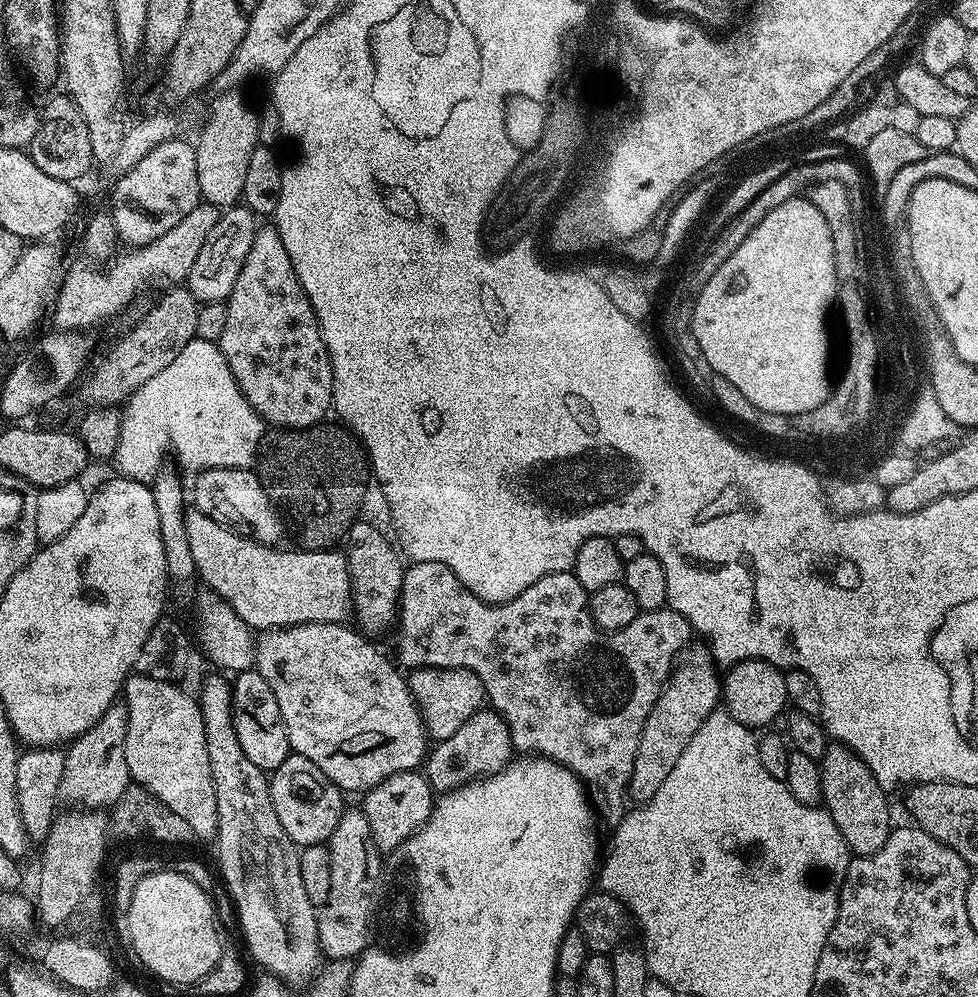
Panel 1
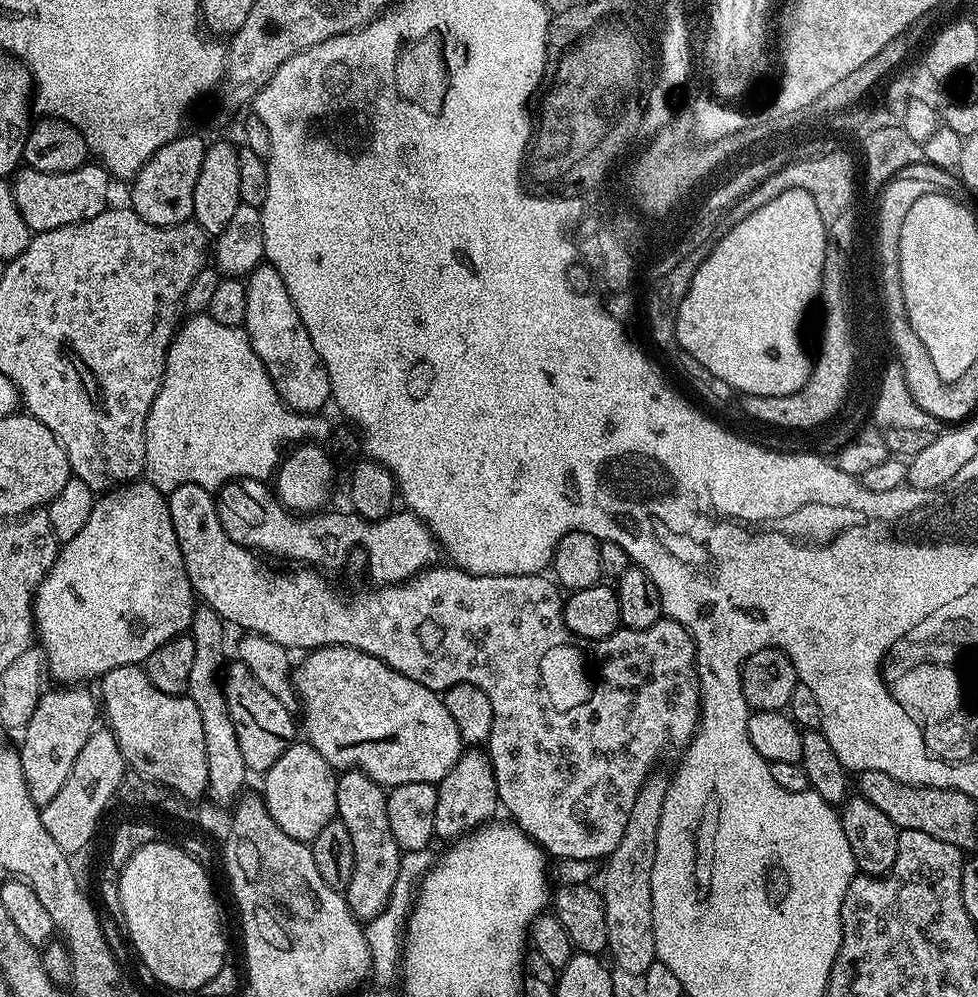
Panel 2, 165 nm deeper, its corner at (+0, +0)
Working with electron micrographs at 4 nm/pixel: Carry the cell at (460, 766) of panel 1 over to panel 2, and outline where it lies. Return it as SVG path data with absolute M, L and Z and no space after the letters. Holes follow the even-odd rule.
M480 750L465 751L458 758L454 770L446 774L440 783L436 785L438 794L438 810L434 814L434 833L440 836L444 842L455 842L477 828L484 827L498 812L500 799L498 798L498 786L494 782L492 773L492 761Z

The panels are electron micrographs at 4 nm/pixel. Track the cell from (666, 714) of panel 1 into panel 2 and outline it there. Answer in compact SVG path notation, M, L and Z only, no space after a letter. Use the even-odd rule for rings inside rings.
M653 775L648 783L641 788L638 798L634 802L634 810L630 812L630 822L626 824L626 834L622 834L622 842L607 857L608 873L604 876L604 909L606 910L606 934L608 935L607 951L612 952L611 963L617 969L636 978L643 977L644 971L651 964L657 963L656 947L654 946L654 906L650 894L650 880L654 870L654 854L658 850L658 822L662 822L662 802L666 798L670 780L667 775Z

